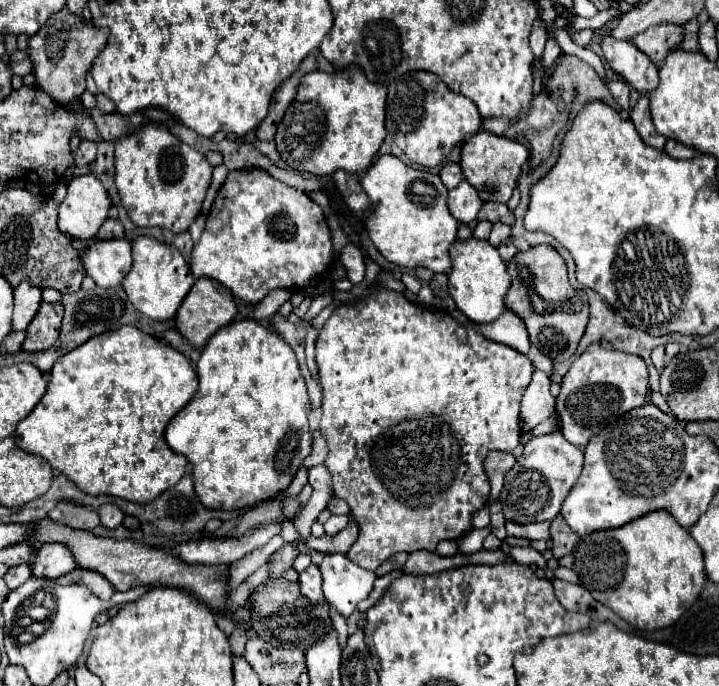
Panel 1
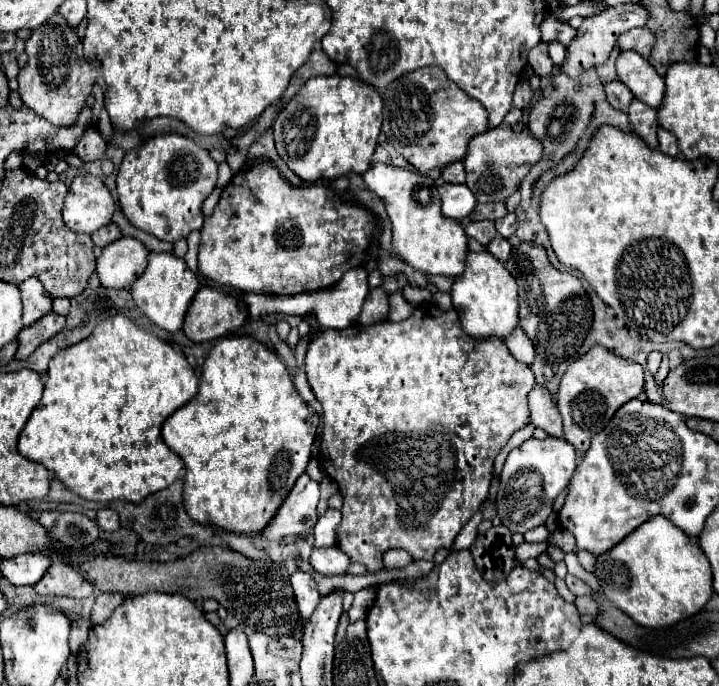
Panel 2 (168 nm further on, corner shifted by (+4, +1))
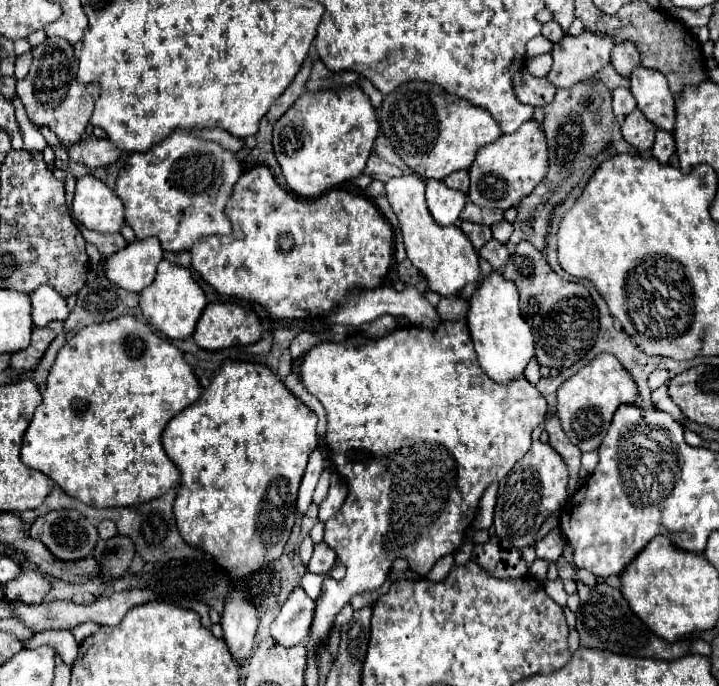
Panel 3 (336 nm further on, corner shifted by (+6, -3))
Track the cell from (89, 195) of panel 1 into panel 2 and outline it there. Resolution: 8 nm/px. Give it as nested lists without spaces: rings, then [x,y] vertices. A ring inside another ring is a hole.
[[[80,175],[68,187],[62,219],[74,233],[94,233],[112,221],[114,209],[108,187],[94,175]]]

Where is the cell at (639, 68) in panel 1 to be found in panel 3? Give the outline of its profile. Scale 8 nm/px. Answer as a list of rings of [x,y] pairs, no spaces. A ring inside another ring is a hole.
[[[638,65],[630,77],[630,89],[638,101],[638,109],[660,129],[672,131],[676,121],[674,95],[668,89],[668,81],[660,71],[644,69]]]

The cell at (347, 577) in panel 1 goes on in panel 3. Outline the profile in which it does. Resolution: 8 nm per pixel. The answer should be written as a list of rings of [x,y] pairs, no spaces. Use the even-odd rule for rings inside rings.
[[[324,541],[318,543],[314,547],[314,553],[312,553],[312,559],[308,561],[308,571],[310,573],[328,573],[332,569],[336,561],[336,553],[334,549],[330,549]]]

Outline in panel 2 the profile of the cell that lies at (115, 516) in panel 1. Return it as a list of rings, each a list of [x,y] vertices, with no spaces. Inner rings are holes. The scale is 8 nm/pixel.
[[[100,509],[96,523],[104,531],[116,531],[120,527],[120,519],[118,519],[118,513],[114,509]]]

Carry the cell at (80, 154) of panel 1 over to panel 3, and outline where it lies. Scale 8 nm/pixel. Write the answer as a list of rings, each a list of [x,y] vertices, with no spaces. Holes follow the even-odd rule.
[[[94,135],[84,137],[78,145],[72,145],[66,153],[74,163],[82,163],[92,169],[108,167],[122,157],[122,151],[110,139],[98,139]]]

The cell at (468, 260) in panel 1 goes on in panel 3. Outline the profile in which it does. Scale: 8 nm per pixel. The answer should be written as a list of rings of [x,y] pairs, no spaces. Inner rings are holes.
[[[500,273],[486,277],[470,299],[466,321],[478,353],[478,361],[492,381],[506,385],[524,377],[526,365],[534,359],[534,335],[530,325],[520,315],[518,289],[514,289],[512,281],[506,281]]]

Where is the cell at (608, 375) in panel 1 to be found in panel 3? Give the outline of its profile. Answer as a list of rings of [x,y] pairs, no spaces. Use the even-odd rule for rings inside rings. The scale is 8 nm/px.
[[[602,353],[594,361],[590,361],[586,367],[582,367],[574,377],[570,377],[568,381],[560,385],[556,415],[562,423],[564,433],[580,451],[594,451],[604,439],[614,411],[620,405],[636,403],[636,397],[638,397],[638,389],[630,373],[622,369],[620,361],[614,355]]]

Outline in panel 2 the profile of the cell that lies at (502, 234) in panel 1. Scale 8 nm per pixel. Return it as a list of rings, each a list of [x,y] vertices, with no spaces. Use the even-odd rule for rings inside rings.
[[[508,213],[504,219],[496,221],[496,231],[498,231],[498,235],[502,235],[504,239],[512,237],[514,231],[516,231],[516,227],[518,227],[518,217],[516,217],[514,213]]]

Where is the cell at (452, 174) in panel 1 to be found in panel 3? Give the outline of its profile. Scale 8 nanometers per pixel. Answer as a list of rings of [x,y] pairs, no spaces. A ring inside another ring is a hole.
[[[458,171],[458,173],[452,173],[450,177],[444,179],[444,183],[450,187],[450,189],[456,189],[456,191],[462,191],[462,193],[468,193],[468,171]]]

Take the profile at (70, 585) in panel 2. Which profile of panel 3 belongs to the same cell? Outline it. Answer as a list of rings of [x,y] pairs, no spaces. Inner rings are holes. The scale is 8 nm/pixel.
[[[26,569],[26,573],[20,573],[18,577],[2,585],[4,601],[10,601],[10,603],[18,601],[24,605],[42,603],[48,591],[50,591],[50,583],[32,569]]]

